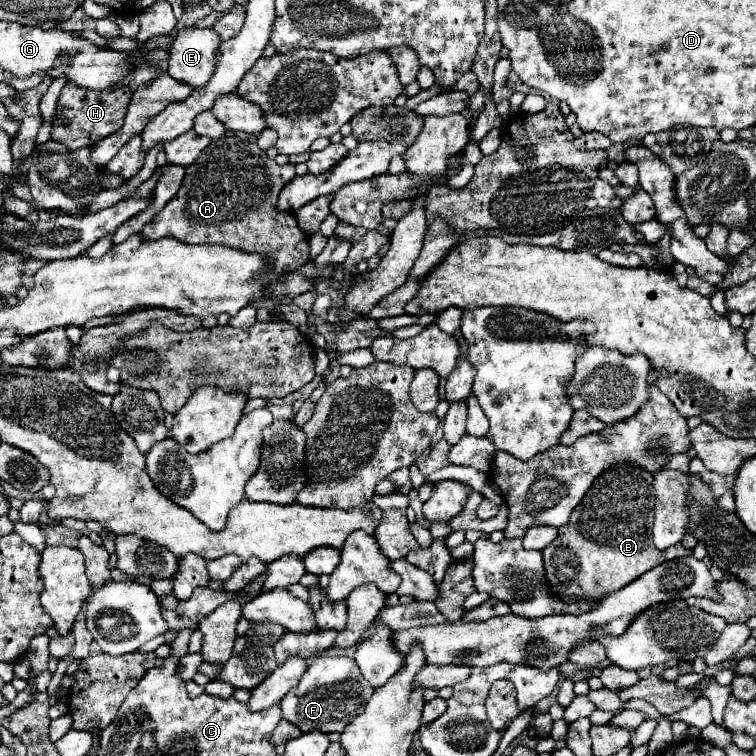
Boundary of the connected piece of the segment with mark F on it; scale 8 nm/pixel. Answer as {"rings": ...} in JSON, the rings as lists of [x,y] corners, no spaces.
{"rings":[[[320,655],[312,659],[308,671],[302,675],[300,683],[292,687],[286,697],[280,701],[284,709],[284,719],[300,727],[300,731],[336,731],[340,733],[368,703],[374,687],[364,679],[360,667],[350,657],[328,657]]]}

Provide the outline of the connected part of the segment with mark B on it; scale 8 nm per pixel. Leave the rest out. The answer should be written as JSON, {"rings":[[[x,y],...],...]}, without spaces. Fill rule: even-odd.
{"rings":[[[618,463],[592,483],[572,511],[570,521],[558,527],[558,539],[542,551],[552,593],[568,599],[598,599],[626,587],[664,561],[692,555],[692,549],[680,543],[664,551],[654,547],[652,523],[656,495],[652,481],[654,475],[650,471],[632,463]]]}

